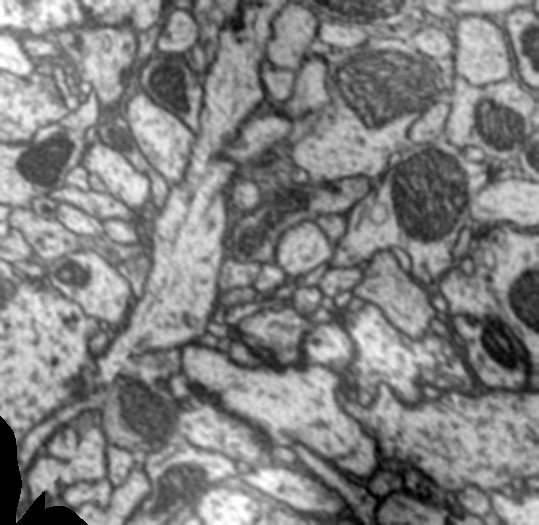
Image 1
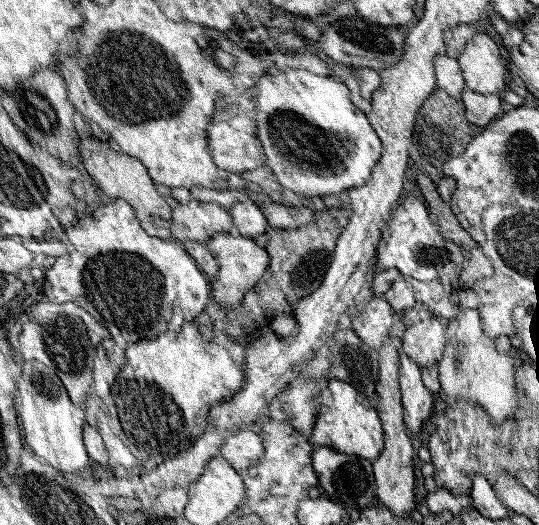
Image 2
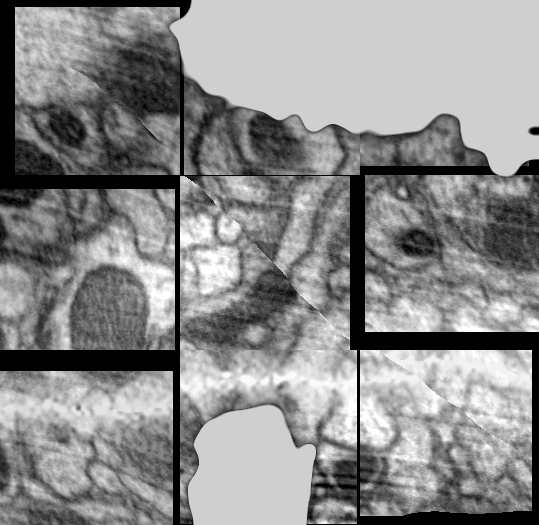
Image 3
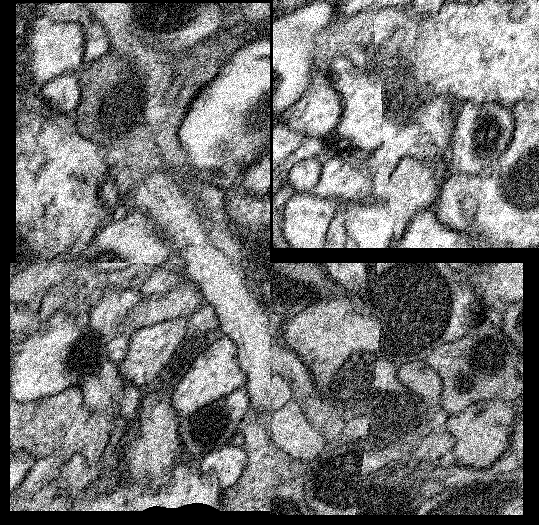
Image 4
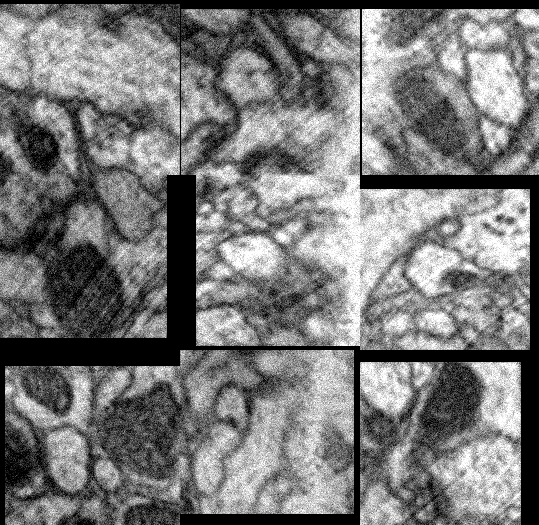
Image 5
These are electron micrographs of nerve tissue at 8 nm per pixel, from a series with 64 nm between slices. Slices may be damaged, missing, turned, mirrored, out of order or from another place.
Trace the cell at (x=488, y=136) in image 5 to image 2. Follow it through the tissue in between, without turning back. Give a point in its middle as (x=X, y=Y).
(x=482, y=108)

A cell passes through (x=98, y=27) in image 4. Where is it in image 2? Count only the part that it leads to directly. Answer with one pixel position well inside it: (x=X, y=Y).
(x=450, y=77)

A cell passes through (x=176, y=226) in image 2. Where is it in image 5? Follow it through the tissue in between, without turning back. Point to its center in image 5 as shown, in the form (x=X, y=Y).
(x=207, y=223)

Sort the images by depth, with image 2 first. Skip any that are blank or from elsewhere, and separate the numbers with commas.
2, 3, 4, 1, 5

